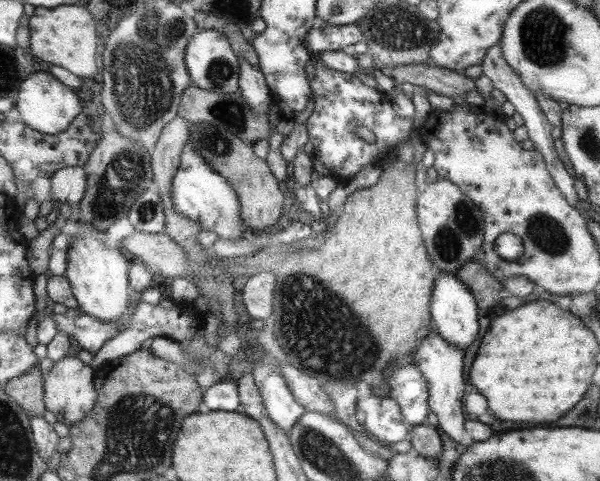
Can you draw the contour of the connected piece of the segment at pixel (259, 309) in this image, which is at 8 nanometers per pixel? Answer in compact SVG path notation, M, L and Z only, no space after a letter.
M269 271L252 275L244 284L242 304L253 319L268 320L272 316L274 285L276 274Z

